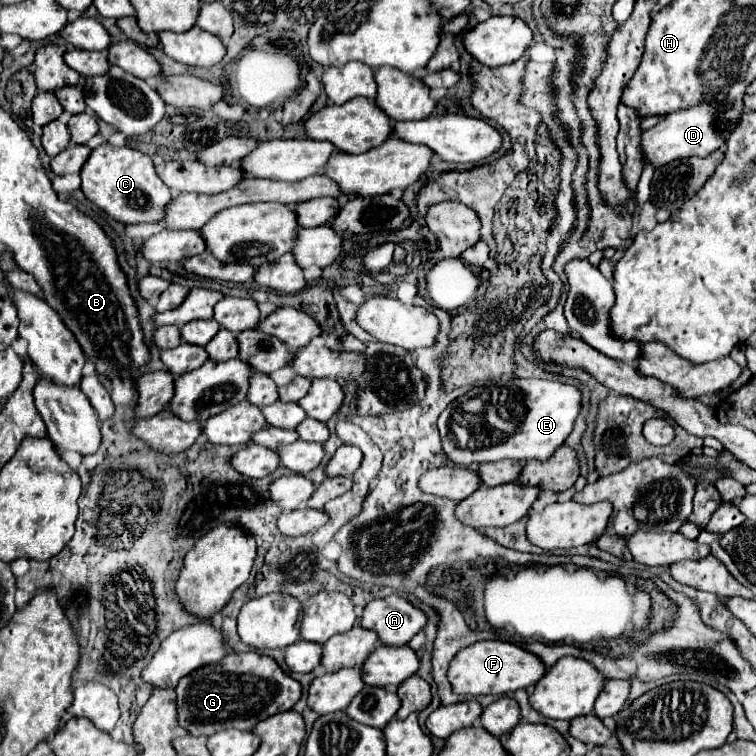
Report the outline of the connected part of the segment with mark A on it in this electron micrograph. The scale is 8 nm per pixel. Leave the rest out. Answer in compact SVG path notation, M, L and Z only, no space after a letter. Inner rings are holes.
M396 594L368 602L360 618L360 626L374 630L378 640L386 646L408 644L408 640L420 632L424 624L426 614Z

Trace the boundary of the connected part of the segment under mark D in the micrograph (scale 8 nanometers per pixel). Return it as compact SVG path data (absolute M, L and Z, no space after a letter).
M700 104L686 108L682 112L672 112L664 116L654 128L646 130L640 140L640 150L644 154L644 162L652 164L654 168L660 168L672 160L678 158L690 158L690 156L708 156L710 152L718 150L720 146L726 144L726 138L720 136L714 128L714 118L720 112L720 106L710 106L710 104Z

